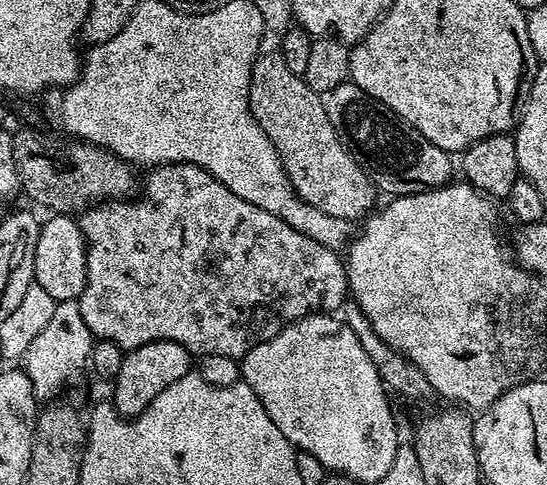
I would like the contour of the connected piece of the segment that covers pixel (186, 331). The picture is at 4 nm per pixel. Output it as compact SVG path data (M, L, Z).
M159 165L147 173L150 174L146 177L146 197L150 201L103 200L101 203L90 205L81 214L80 224L86 240L86 282L77 303L80 307L80 319L84 319L91 338L116 343L123 351L144 347L144 343L171 341L180 343L180 347L184 347L192 355L198 356L199 353L202 357L241 359L249 349L256 347L261 341L271 341L285 325L299 321L302 317L309 317L312 313L333 314L338 311L334 309L340 308L348 301L346 262L329 245L316 243L316 239L308 239L308 235L296 231L296 227L286 223L272 211L264 211L264 207L256 207L256 203L248 203L248 199L232 195L232 191L228 191L224 183L220 183L207 169L201 169L199 165Z

